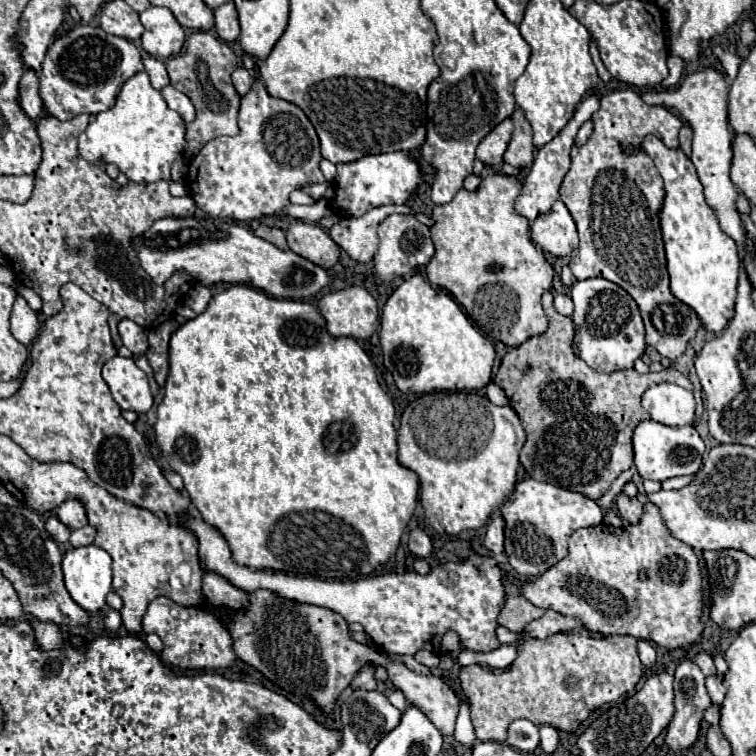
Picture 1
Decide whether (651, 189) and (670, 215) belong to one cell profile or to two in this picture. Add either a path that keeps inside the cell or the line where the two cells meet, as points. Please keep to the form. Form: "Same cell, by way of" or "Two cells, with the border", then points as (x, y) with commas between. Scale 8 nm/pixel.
Two cells, with the border (642, 151), (650, 156), (658, 173), (660, 173), (660, 177), (663, 179), (665, 195), (661, 211), (659, 212), (659, 220), (665, 255)

